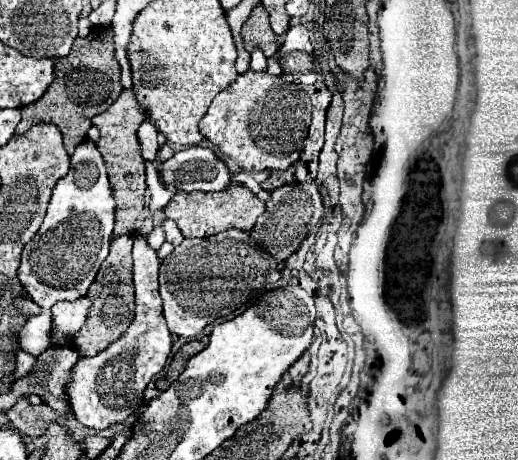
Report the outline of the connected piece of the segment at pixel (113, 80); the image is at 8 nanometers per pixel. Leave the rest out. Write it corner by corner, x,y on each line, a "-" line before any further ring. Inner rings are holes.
94,26
92,32
86,36
86,38
76,38
72,50
68,56
64,58
56,58
54,62
54,70
56,70
56,76
52,80
52,84
48,86
48,90
44,92
44,96
28,106
22,108
22,120
20,124
16,126
16,134
26,134
32,126
36,124
56,124
64,136
64,148
68,154
74,152
74,148
78,144
82,144
88,136
88,128
92,126
92,118
104,110
108,110
112,106
112,102
116,102
116,98
120,96
122,92
122,86
120,86
120,66
114,58
114,42
112,42
112,34
108,32
110,28
102,28
102,26

